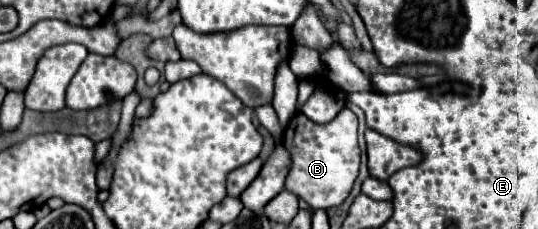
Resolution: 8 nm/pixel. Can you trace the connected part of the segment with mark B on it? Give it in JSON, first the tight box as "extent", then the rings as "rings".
{"extent":[283,106,359,209],"rings":[[[347,106],[325,125],[311,123],[303,115],[293,115],[283,133],[283,145],[293,159],[293,167],[285,183],[287,191],[301,197],[313,209],[331,209],[347,199],[359,173],[357,117]]]}

